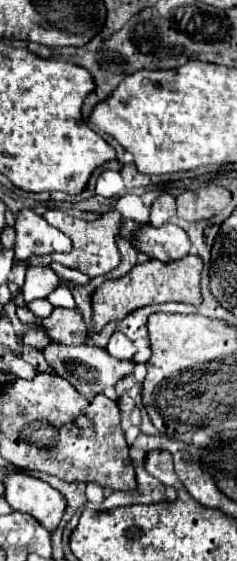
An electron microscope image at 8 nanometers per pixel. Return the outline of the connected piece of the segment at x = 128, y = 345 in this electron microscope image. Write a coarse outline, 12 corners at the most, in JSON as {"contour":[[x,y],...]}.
{"contour":[[118,331],[106,349],[112,357],[132,359],[134,343]]}

